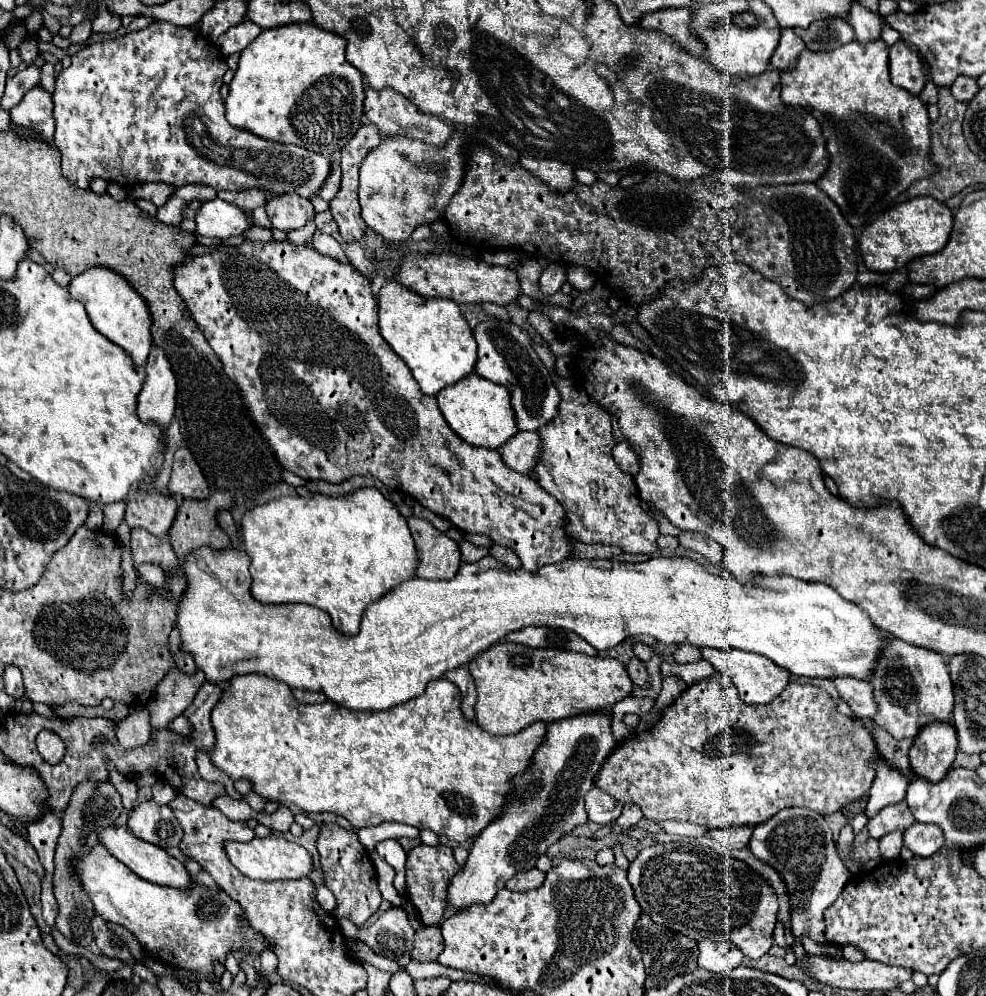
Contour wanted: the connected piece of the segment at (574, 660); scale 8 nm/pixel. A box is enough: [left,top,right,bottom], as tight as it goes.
[469,642,631,734]

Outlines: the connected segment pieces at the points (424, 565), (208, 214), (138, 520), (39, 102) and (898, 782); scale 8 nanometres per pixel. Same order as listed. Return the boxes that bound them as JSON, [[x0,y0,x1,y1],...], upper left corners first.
[[407,516,461,580],[195,198,249,238],[125,490,177,538],[11,86,55,144],[865,754,909,816]]

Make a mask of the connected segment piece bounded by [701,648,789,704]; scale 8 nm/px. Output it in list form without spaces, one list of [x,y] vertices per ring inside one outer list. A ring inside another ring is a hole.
[[[703,648],[701,650],[703,658],[707,662],[713,664],[713,668],[717,668],[717,672],[729,676],[737,690],[739,690],[739,696],[743,698],[743,702],[751,702],[751,704],[765,704],[765,702],[771,702],[773,698],[777,698],[783,688],[789,684],[789,674],[787,670],[775,666],[773,662],[769,662],[769,658],[763,658],[759,654],[753,654],[753,652],[745,652],[745,650],[717,650],[717,648]]]

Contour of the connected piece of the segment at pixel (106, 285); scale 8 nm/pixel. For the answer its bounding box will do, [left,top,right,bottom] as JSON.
[69,268,151,370]

